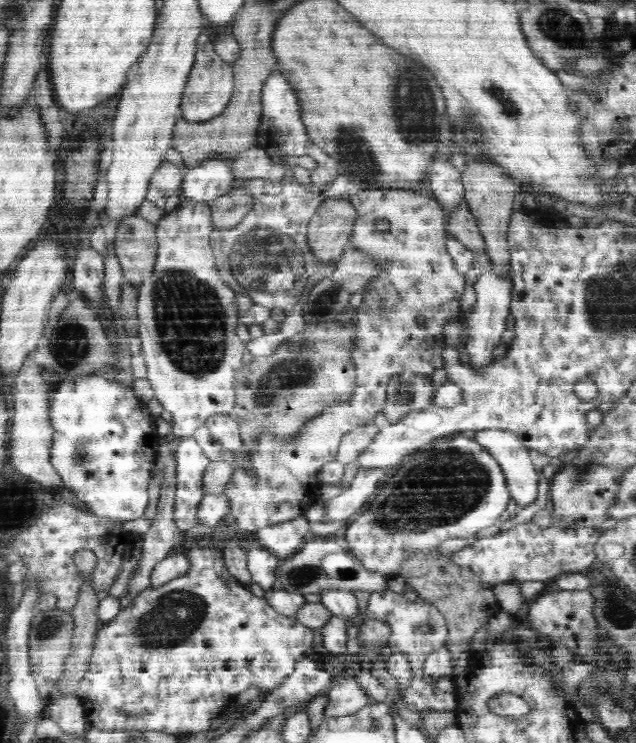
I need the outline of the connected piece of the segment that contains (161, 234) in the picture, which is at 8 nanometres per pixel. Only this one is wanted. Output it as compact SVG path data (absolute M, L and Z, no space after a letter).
M184 200L174 212L163 216L157 224L157 257L153 274L139 287L137 316L140 321L141 352L145 357L147 379L155 398L172 413L172 426L177 442L193 436L195 430L215 414L228 415L235 405L236 370L242 366L246 352L244 342L236 336L238 306L236 294L216 267L214 251L209 243L212 227L210 203Z

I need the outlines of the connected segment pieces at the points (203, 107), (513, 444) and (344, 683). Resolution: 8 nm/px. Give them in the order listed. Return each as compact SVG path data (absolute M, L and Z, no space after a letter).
M208 24L201 27L201 34L196 43L195 62L192 71L185 82L185 89L181 102L181 117L190 122L204 122L216 118L231 102L234 90L233 66L220 59L212 44L212 37Z
M486 427L484 430L476 432L475 439L484 449L488 449L492 453L492 457L496 458L496 461L500 462L504 477L507 478L508 491L517 502L518 509L534 504L534 500L538 498L539 473L532 465L529 450L525 447L519 435L507 430L496 429L496 427Z
M336 678L329 688L328 704L324 705L326 717L339 717L358 712L371 703L366 691L356 678Z

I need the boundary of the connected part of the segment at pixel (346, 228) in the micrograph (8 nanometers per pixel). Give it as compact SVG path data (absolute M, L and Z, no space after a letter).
M347 197L326 198L308 223L307 243L318 264L341 257L349 246L356 209Z

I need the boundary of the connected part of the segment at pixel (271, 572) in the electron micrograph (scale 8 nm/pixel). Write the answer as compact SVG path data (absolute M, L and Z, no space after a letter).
M258 540L247 544L247 567L250 571L253 583L260 585L264 590L272 590L277 587L277 568L281 564L276 555L262 547Z

